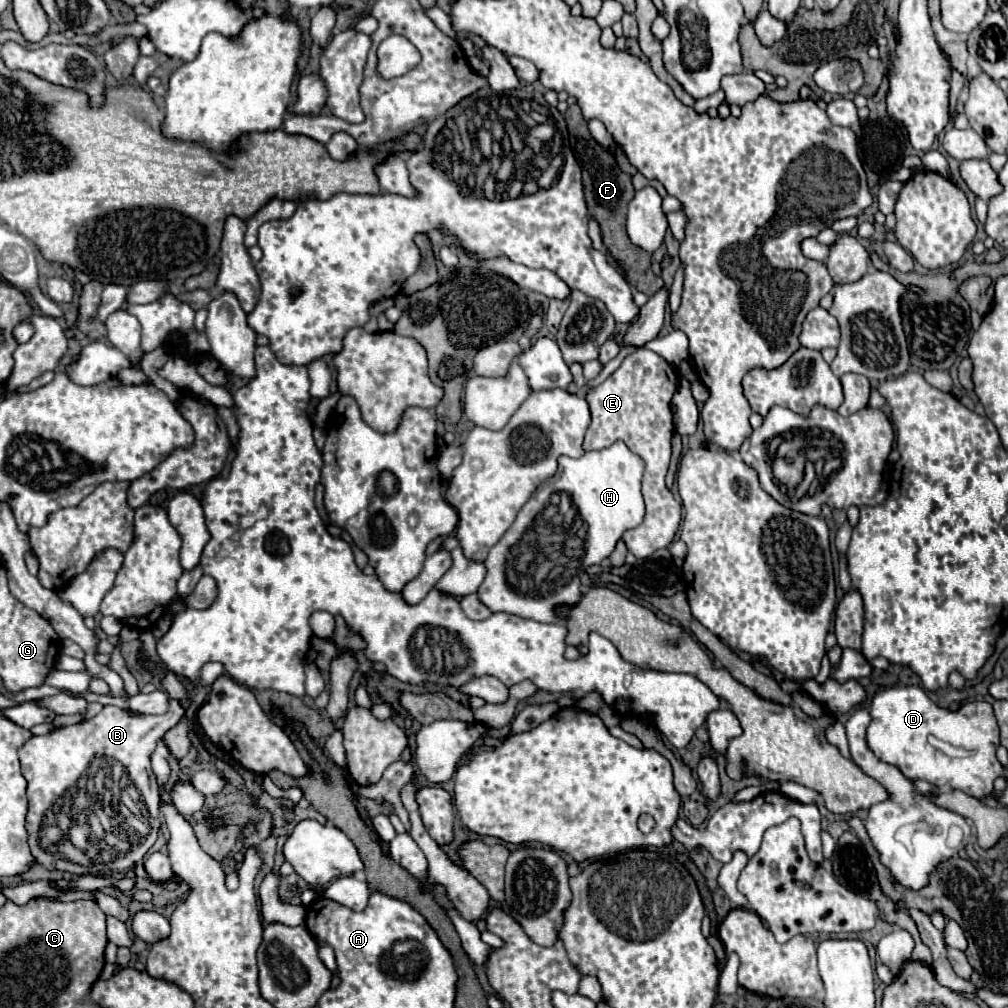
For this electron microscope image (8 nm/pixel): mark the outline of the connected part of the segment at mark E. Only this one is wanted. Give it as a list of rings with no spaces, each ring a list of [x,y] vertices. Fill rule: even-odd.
[[[639,349],[627,355],[619,369],[613,371],[601,385],[585,391],[591,411],[591,425],[583,443],[585,451],[605,449],[621,439],[645,461],[643,497],[647,515],[641,525],[625,531],[621,537],[629,553],[633,553],[637,559],[645,559],[657,549],[665,549],[675,539],[681,523],[681,505],[673,499],[673,493],[665,485],[665,475],[671,461],[671,437],[675,433],[671,399],[677,391],[677,383],[679,375],[671,363],[653,351]]]

